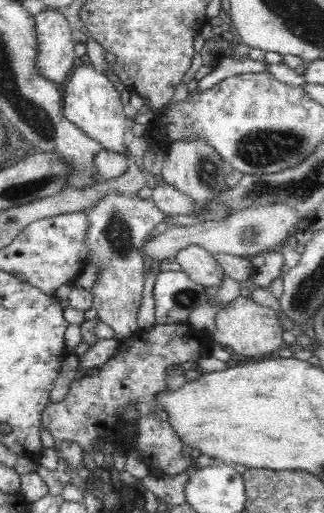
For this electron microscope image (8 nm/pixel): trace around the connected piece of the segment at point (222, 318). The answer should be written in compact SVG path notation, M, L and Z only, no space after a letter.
M238 296L236 300L221 308L214 319L216 325L211 340L222 347L231 348L233 352L241 356L253 356L260 359L285 345L281 338L284 329L279 325L275 311L270 307L256 304L252 298Z

